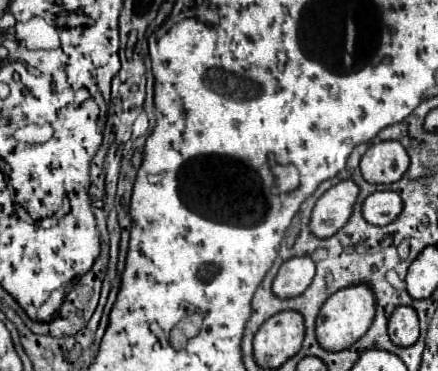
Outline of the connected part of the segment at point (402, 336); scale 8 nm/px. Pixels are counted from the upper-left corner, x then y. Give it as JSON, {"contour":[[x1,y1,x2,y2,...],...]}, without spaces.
{"contour":[[397,307,389,317,389,339,399,347,409,347,419,337,419,319,411,307]]}

